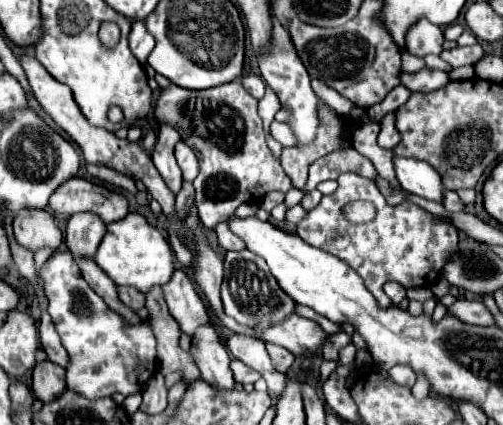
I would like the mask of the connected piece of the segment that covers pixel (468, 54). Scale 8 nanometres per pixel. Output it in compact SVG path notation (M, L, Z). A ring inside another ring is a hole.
M480 44L474 46L456 46L452 50L442 50L440 58L444 62L448 62L452 68L460 68L460 66L474 66L478 60L482 60L484 50Z

